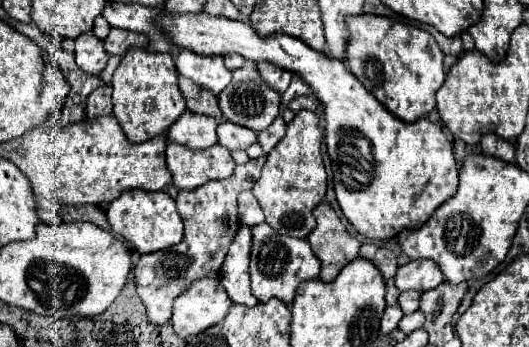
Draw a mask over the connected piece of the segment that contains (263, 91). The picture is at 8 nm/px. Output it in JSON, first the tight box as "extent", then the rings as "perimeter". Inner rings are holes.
{"extent":[219,61,281,131],"perimeter":[[[245,61],[245,65],[237,71],[233,71],[233,79],[231,83],[223,89],[223,93],[219,95],[219,107],[223,109],[223,115],[227,121],[231,123],[237,123],[237,125],[243,125],[243,127],[249,127],[253,131],[263,131],[267,129],[273,119],[279,115],[279,105],[281,105],[281,95],[275,93],[273,89],[269,89],[259,73],[257,73],[257,67],[253,61]]]}

